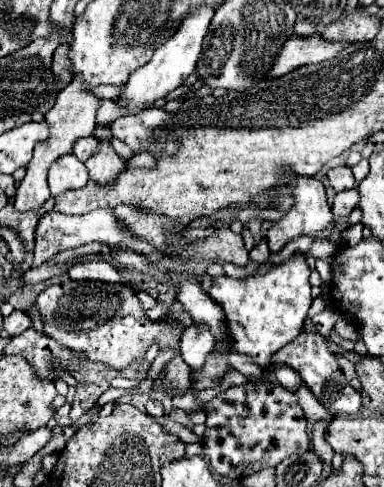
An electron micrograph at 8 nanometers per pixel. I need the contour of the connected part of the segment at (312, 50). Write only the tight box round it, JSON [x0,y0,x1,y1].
[269,34,349,78]

